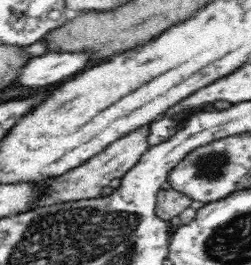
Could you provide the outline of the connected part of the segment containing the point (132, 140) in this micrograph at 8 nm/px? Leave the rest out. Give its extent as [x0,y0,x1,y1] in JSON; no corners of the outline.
[38,123,152,206]

